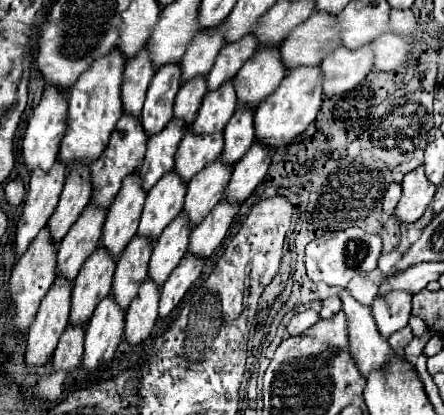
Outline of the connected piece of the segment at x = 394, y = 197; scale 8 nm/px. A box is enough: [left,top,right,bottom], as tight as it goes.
[384,183,402,215]

